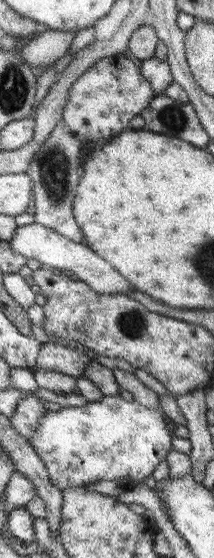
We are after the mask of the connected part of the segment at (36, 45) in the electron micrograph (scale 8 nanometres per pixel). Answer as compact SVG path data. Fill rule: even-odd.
M46 27L30 37L32 40L20 48L16 48L18 59L32 65L34 69L54 63L67 53L70 44L74 41L77 32L58 31Z

